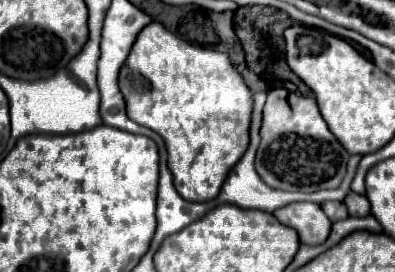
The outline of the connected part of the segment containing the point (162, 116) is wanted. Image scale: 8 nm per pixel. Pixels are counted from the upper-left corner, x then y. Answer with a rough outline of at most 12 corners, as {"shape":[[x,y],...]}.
{"shape":[[159,22],[119,86],[167,146],[177,192],[217,198],[249,146],[229,56]]}

